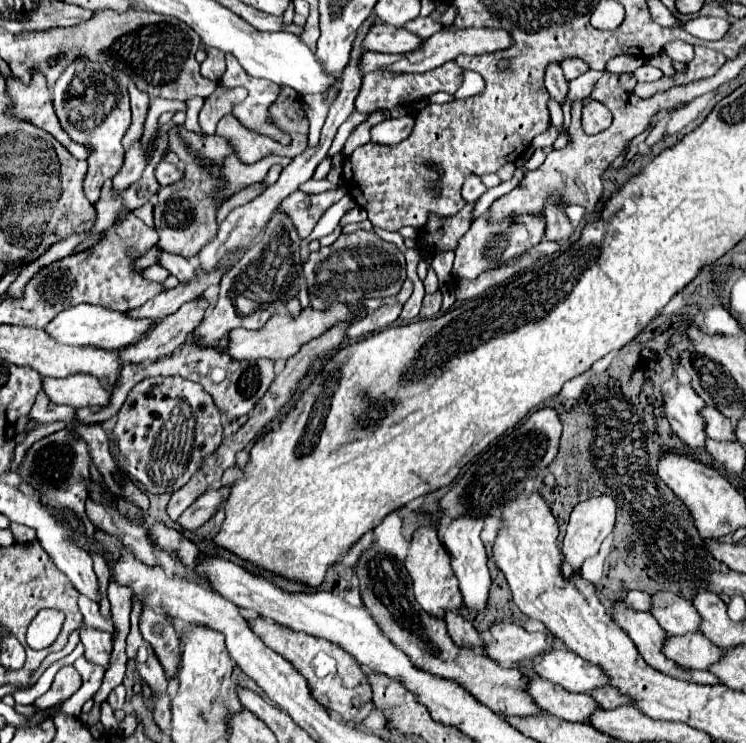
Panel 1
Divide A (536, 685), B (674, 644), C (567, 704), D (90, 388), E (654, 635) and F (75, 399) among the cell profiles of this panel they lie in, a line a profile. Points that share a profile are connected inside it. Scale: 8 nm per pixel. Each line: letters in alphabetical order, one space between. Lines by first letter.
A C
B
D F
E

